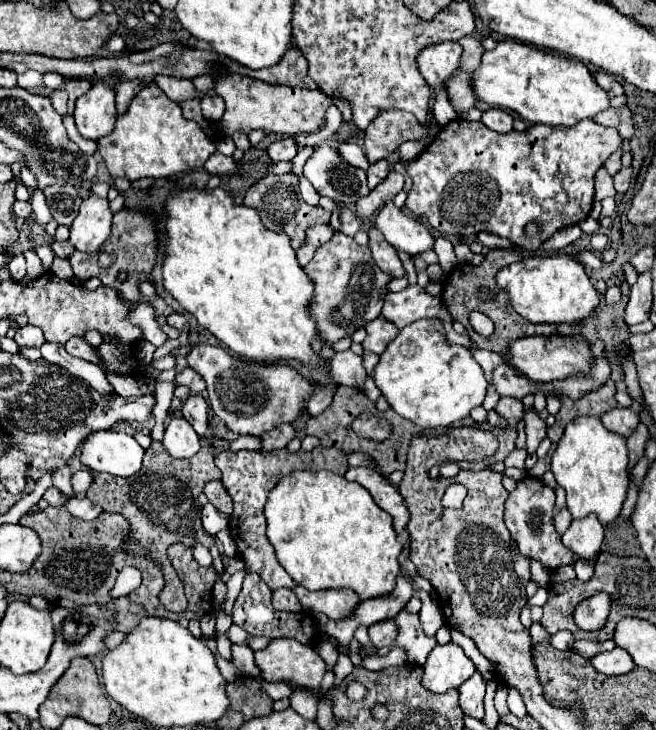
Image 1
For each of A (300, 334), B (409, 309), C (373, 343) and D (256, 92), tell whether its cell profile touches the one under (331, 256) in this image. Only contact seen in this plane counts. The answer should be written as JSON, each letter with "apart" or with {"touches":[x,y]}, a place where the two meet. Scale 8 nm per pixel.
{"A":{"touches":[312,316]},"B":{"touches":[382,303]},"C":{"touches":[371,319]},"D":"apart"}

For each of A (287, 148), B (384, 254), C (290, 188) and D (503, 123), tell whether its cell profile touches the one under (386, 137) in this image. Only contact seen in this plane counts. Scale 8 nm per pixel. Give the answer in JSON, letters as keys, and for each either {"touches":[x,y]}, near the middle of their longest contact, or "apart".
{"A":"apart","B":"apart","C":"apart","D":"apart"}

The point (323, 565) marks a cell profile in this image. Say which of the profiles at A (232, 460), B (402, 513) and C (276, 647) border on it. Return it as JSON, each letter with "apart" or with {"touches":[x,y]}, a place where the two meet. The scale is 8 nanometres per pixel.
{"A":{"touches":[265,519]},"B":{"touches":[374,501]},"C":"apart"}

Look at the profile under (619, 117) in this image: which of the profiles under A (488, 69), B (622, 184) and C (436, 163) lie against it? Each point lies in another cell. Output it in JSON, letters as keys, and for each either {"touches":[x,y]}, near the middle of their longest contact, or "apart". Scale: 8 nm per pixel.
{"A":{"touches":[600,111]},"B":"apart","C":{"touches":[609,127]}}

